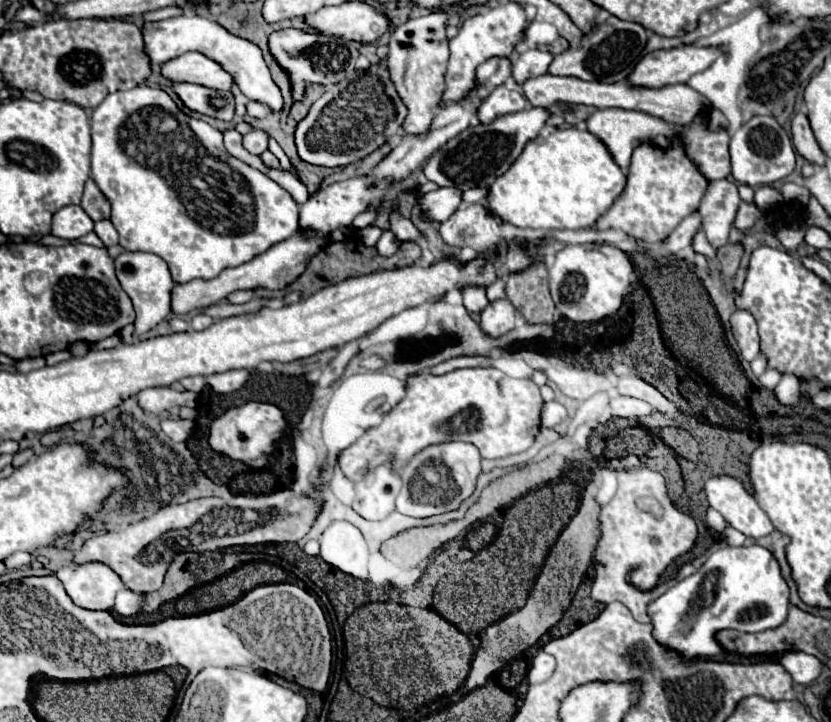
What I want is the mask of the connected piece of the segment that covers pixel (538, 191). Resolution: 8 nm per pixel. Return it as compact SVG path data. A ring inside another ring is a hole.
M586 121L577 126L564 123L560 127L545 125L538 137L528 141L520 157L510 165L510 169L500 175L488 187L486 209L492 217L502 219L508 225L534 231L554 231L554 229L586 229L596 223L596 219L614 203L626 185L626 175L614 165L608 149L586 130Z

